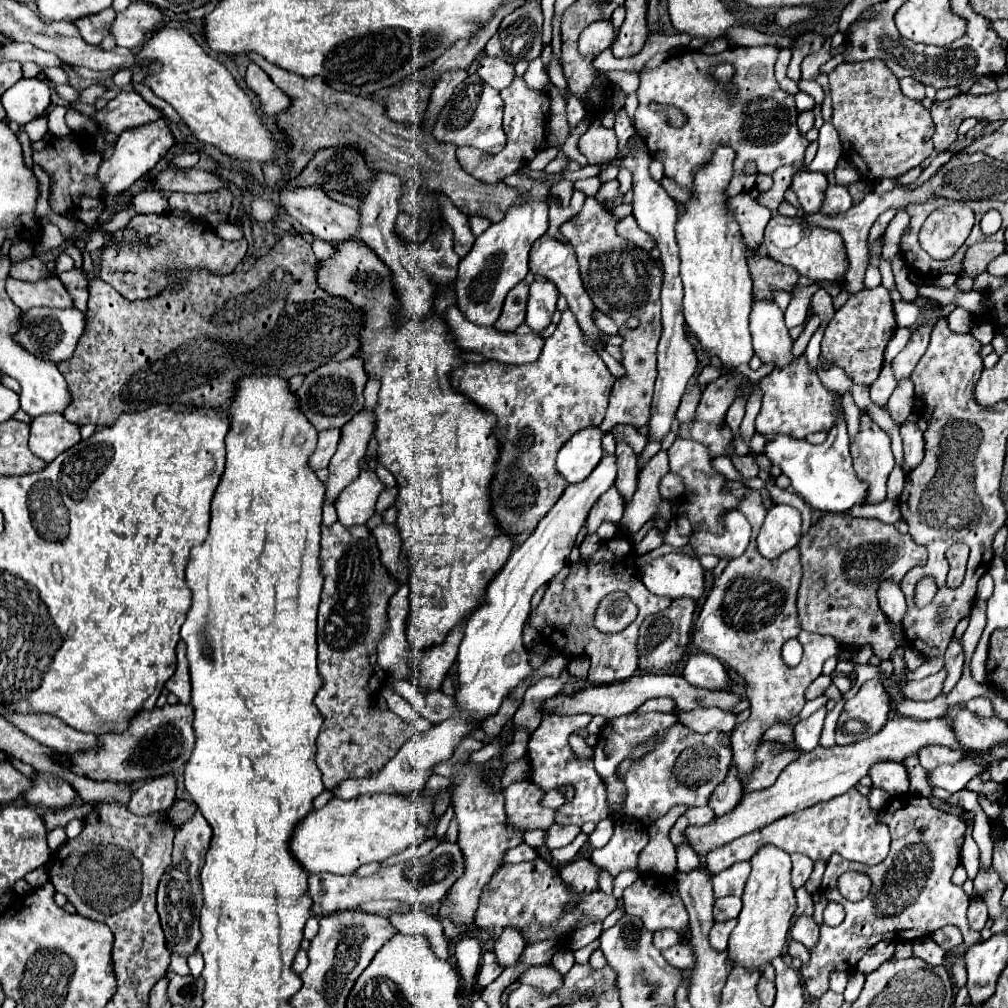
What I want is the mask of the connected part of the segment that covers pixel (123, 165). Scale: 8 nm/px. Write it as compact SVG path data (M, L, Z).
M159 118L155 122L149 122L145 126L137 126L131 130L125 130L119 134L119 140L115 144L115 152L109 160L103 160L97 172L97 178L105 186L105 194L119 194L125 192L133 182L137 182L143 174L155 168L155 164L165 156L165 152L173 146L173 132L167 126L165 118Z

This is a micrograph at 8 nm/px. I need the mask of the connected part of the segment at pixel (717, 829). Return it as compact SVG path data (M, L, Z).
M895 716L889 720L875 736L849 744L849 746L833 746L833 748L823 748L817 746L811 752L803 752L801 758L791 762L777 778L777 782L765 790L759 792L749 792L745 798L725 816L715 818L713 824L701 826L701 828L689 828L687 830L687 842L689 846L701 856L707 854L709 850L715 850L743 834L749 834L757 828L763 828L771 824L773 820L779 820L781 816L793 814L795 810L809 808L817 802L831 800L849 788L853 788L863 776L869 774L871 766L875 762L901 762L909 758L911 754L919 754L925 746L949 746L953 750L961 750L961 744L957 742L957 736L953 732L953 720L947 716L933 718L933 720L917 720L917 718L907 718L907 716Z

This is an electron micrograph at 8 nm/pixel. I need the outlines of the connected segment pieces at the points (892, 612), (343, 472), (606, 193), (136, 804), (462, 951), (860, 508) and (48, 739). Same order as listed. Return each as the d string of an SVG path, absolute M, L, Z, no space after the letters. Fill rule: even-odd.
M885 578L885 582L881 582L879 590L877 590L877 598L879 598L879 606L885 612L885 616L897 624L901 624L901 618L905 614L905 596L899 588L897 582L893 582L891 578Z
M361 410L357 412L343 428L341 428L341 440L339 448L329 462L329 480L327 480L327 492L325 498L333 500L337 494L359 476L361 462L365 458L365 450L369 440L373 438L375 430L375 418L373 410ZM359 464L359 470L357 470Z
M617 180L603 182L603 184L601 184L601 188L599 188L599 192L595 194L595 198L597 198L599 202L613 200L615 204L621 204L621 198L623 198L623 196L619 196L619 182L617 182Z
M167 774L161 778L153 778L139 790L135 790L127 808L137 816L149 816L153 812L169 808L173 800L175 800L175 778L173 774Z
M471 936L461 938L459 944L457 944L457 950L455 950L455 956L457 956L459 972L461 972L463 980L465 980L465 984L463 984L463 988L461 988L461 994L469 994L469 992L473 990L475 970L477 970L479 958L481 958L479 940L477 940L477 938L471 938Z
M889 499L876 505L856 505L845 514L855 518L876 518L887 524L894 524L901 519L899 502Z
M1 710L1 714L13 722L17 728L21 728L25 734L35 738L37 742L57 750L57 752L85 752L87 748L97 744L97 738L93 734L77 732L63 724L59 718L53 718L49 714L11 714L7 710Z

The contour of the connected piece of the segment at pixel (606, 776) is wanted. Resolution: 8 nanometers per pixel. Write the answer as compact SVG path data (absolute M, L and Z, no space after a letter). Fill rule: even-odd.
M634 712L631 714L611 718L605 726L605 730L599 732L597 736L597 744L595 744L595 756L593 756L593 762L595 762L595 770L597 774L605 780L607 784L607 802L609 802L609 815L613 819L615 813L621 808L621 802L623 802L623 794L625 794L625 788L623 788L623 782L617 780L615 772L619 768L619 764L625 760L625 758L641 758L643 752L649 750L649 740L653 738L653 734L657 734L659 730L665 730L667 726L673 726L677 722L677 716L675 714L643 714L637 715Z

